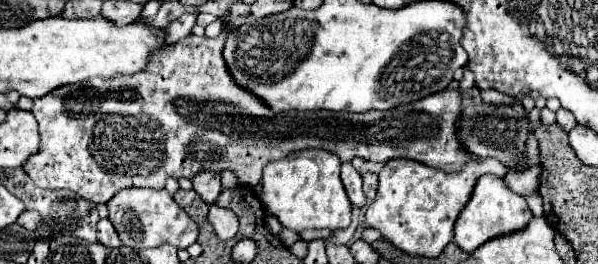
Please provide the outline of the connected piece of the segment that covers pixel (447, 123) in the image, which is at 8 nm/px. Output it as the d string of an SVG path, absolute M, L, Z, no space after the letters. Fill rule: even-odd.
M230 28L222 30L222 44L216 38L206 36L188 36L178 44L168 46L164 56L152 56L146 70L126 76L114 78L114 90L102 88L96 84L72 84L52 90L50 94L36 98L32 106L32 114L40 126L42 146L36 156L30 156L24 164L26 174L40 188L64 188L72 190L78 196L106 204L118 190L136 186L136 188L164 188L168 178L192 178L202 170L232 170L238 180L246 186L256 186L262 178L262 168L272 160L282 160L290 152L320 148L334 152L342 162L350 162L356 156L362 156L370 162L388 162L392 158L410 158L422 162L432 168L440 168L448 174L460 172L470 160L476 160L474 154L468 154L460 142L456 142L456 118L460 118L462 110L462 94L458 90L442 90L430 94L428 98L416 100L406 106L398 106L396 110L368 110L368 114L348 114L338 112L334 116L308 118L298 116L298 112L288 114L272 114L268 106L264 106L256 94L248 94L242 86L236 86L232 74L228 74L228 66L224 66L222 48L224 42L232 34ZM196 54L208 54L210 60L220 62L212 72L202 72L196 64Z

